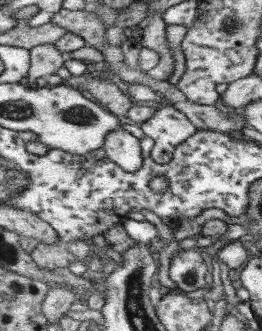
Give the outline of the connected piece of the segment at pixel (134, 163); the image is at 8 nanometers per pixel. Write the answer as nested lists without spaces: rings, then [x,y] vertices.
[[[119,128],[109,132],[105,140],[105,152],[109,159],[115,161],[126,172],[137,172],[144,165],[143,149],[141,139],[137,139],[131,132]]]

